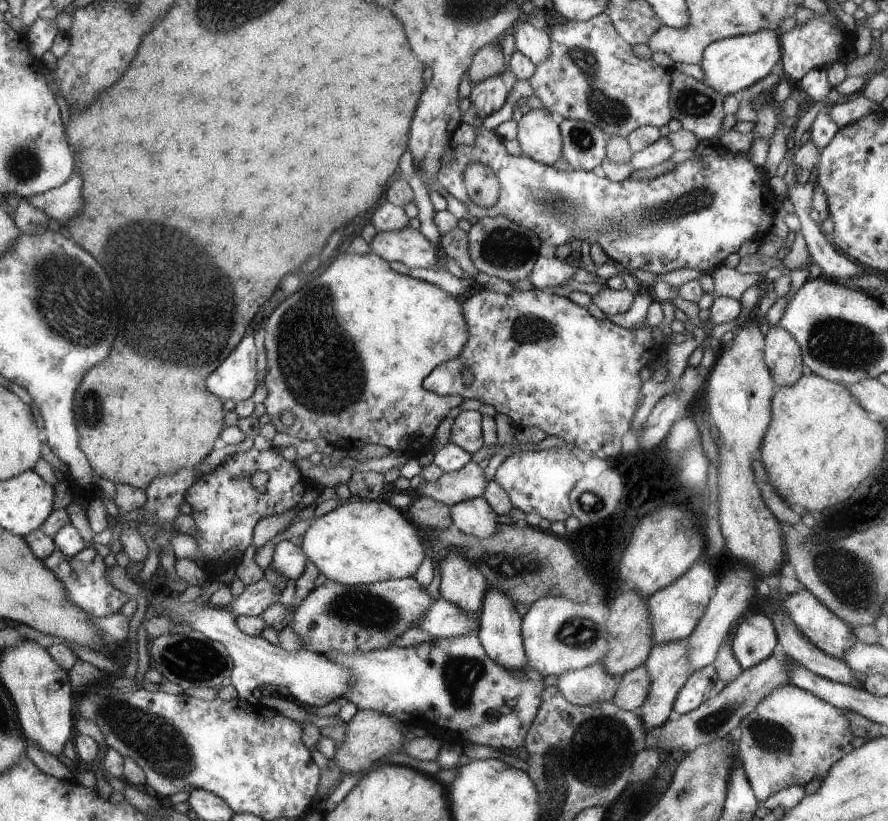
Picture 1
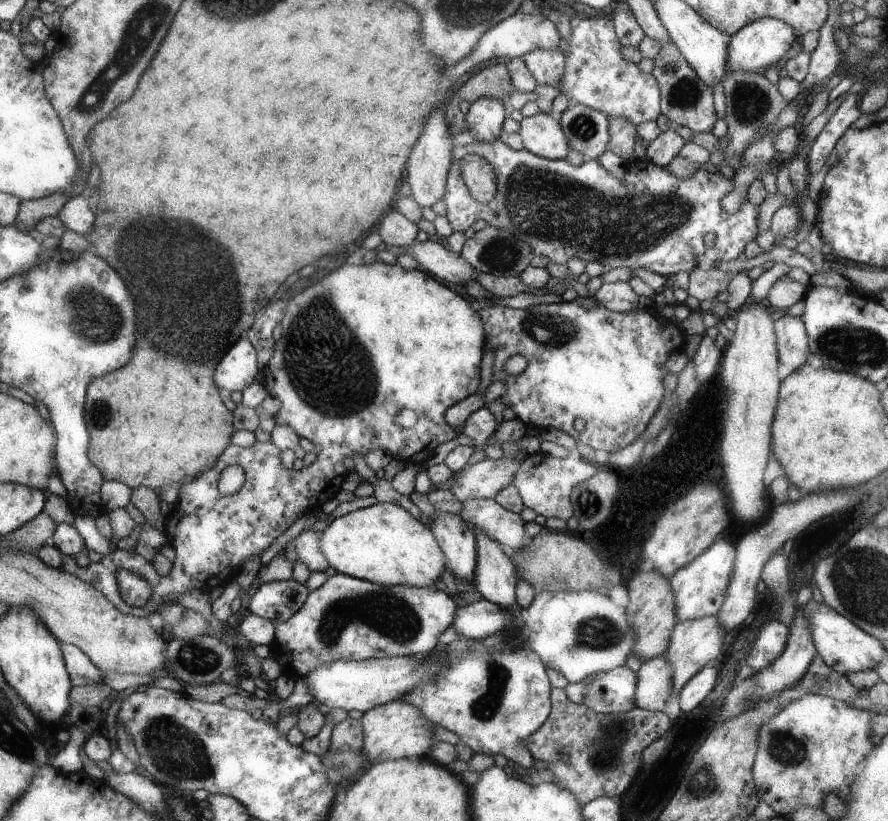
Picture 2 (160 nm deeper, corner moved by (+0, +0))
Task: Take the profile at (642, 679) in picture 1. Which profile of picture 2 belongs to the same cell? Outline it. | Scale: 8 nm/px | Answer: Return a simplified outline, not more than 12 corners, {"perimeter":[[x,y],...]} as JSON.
{"perimeter":[[666,655],[637,674],[635,706],[664,713],[673,695]]}

